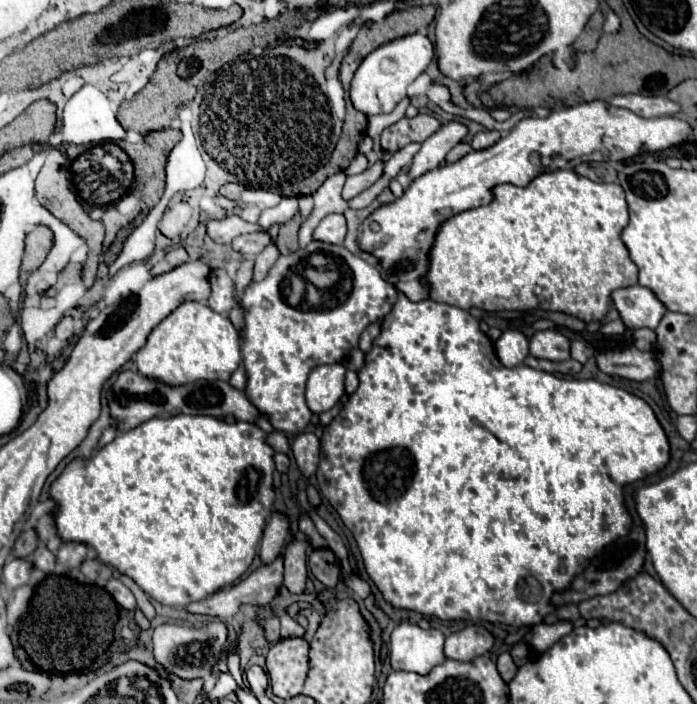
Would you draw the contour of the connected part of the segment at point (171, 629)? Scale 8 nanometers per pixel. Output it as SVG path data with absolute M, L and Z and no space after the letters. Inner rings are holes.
M213 619L207 629L189 629L181 625L159 625L153 629L153 645L155 645L155 659L171 673L183 679L197 679L207 677L211 667L225 657L225 643L227 643L227 627Z

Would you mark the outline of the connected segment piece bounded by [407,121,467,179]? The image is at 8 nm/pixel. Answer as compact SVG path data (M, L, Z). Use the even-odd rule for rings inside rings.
M451 121L441 125L441 129L437 133L433 133L429 139L425 139L421 143L419 153L413 157L413 161L409 163L407 169L407 177L415 179L435 167L439 167L445 159L445 155L457 145L461 143L461 139L467 135L467 127L463 123Z

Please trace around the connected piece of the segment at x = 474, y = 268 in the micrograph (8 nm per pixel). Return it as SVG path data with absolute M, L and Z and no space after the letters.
M559 169L537 175L527 187L495 185L489 205L461 211L441 223L439 235L435 235L435 247L431 247L431 267L423 283L433 301L465 311L471 307L483 311L525 311L541 307L579 317L587 323L601 321L613 305L611 293L637 285L637 267L621 241L621 231L627 223L629 209L619 183L595 183L575 171Z

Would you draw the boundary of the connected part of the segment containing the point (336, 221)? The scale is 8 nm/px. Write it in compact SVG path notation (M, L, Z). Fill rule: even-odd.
M327 215L317 229L313 231L313 239L317 241L325 241L325 243L333 243L333 245L341 245L343 239L347 235L347 225L345 225L345 217L343 215Z

